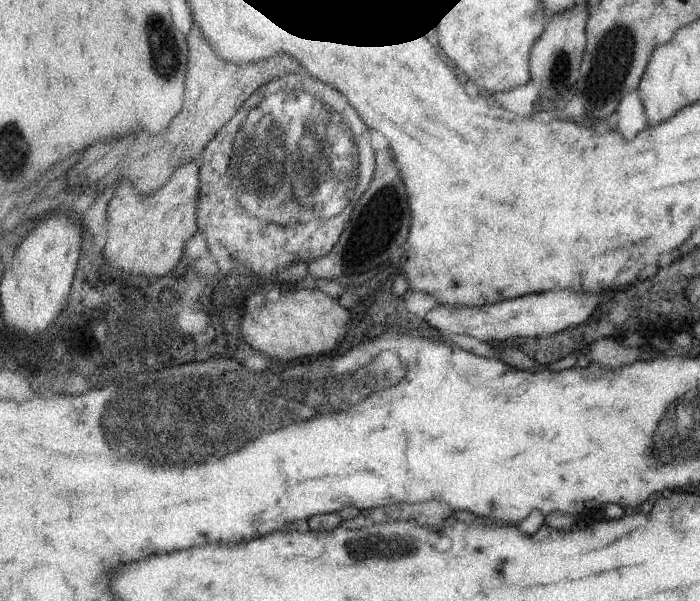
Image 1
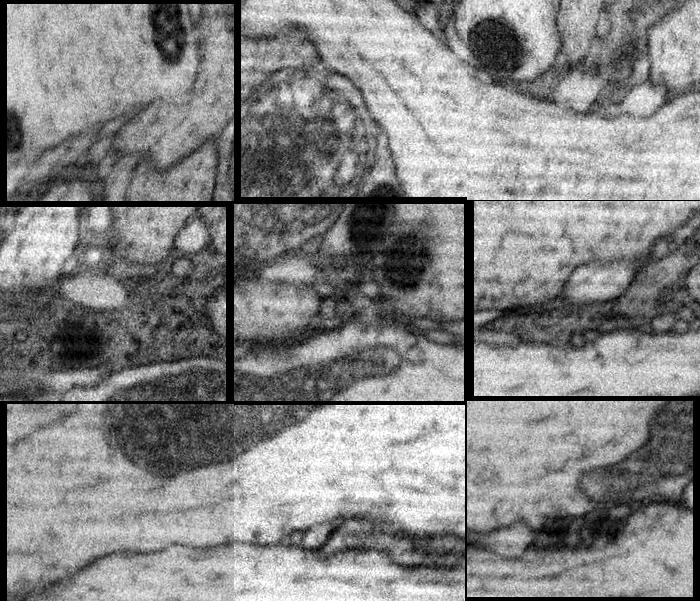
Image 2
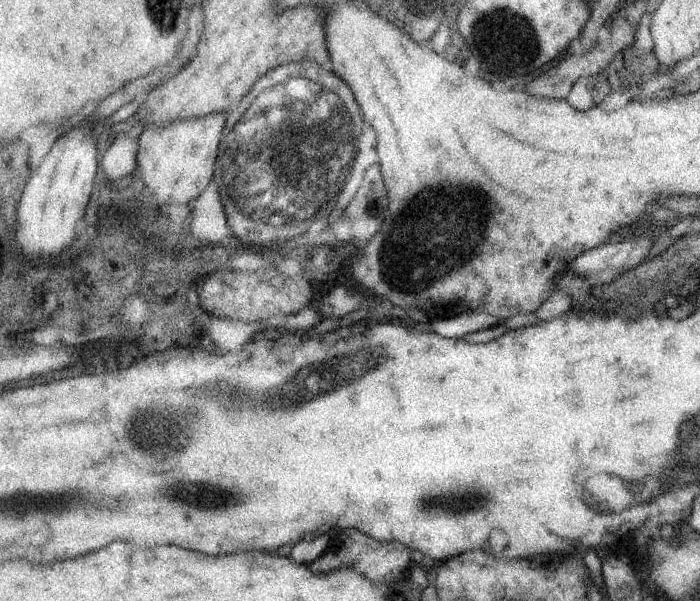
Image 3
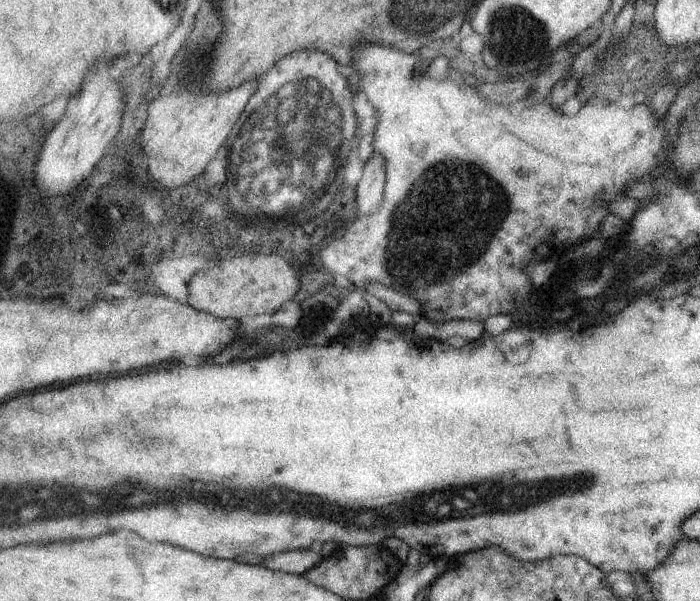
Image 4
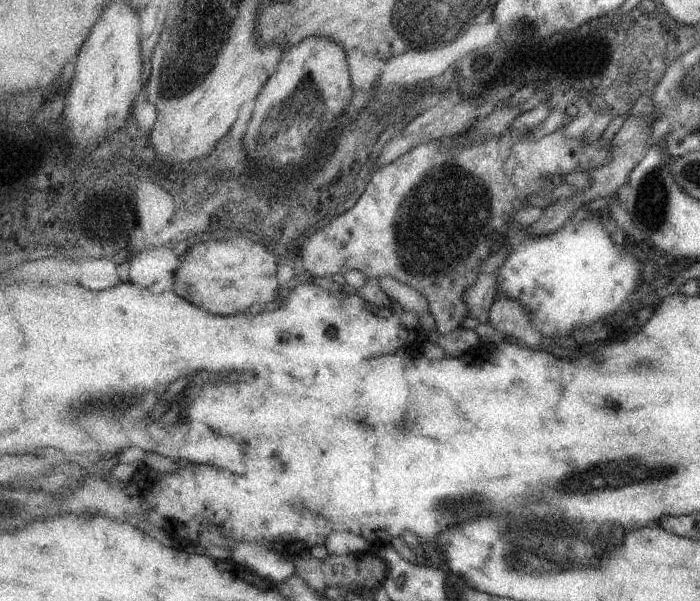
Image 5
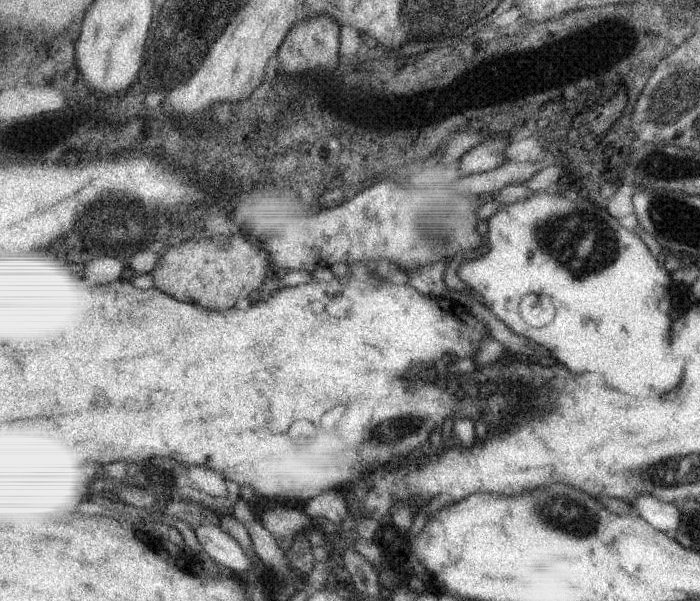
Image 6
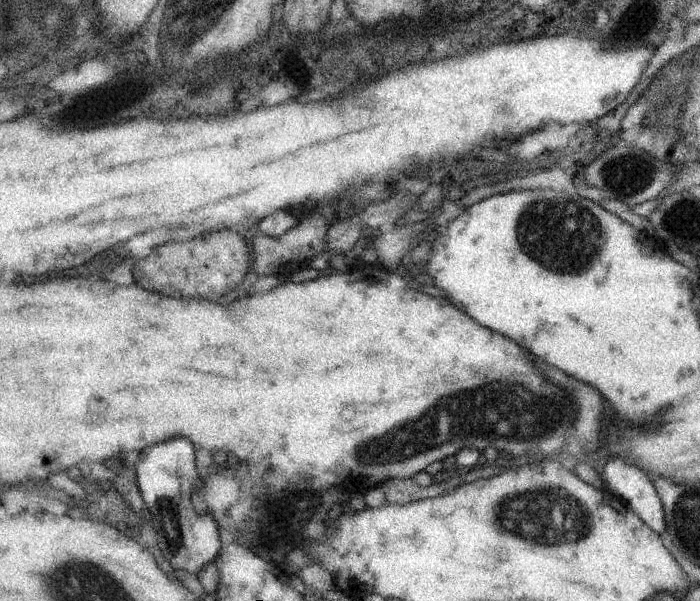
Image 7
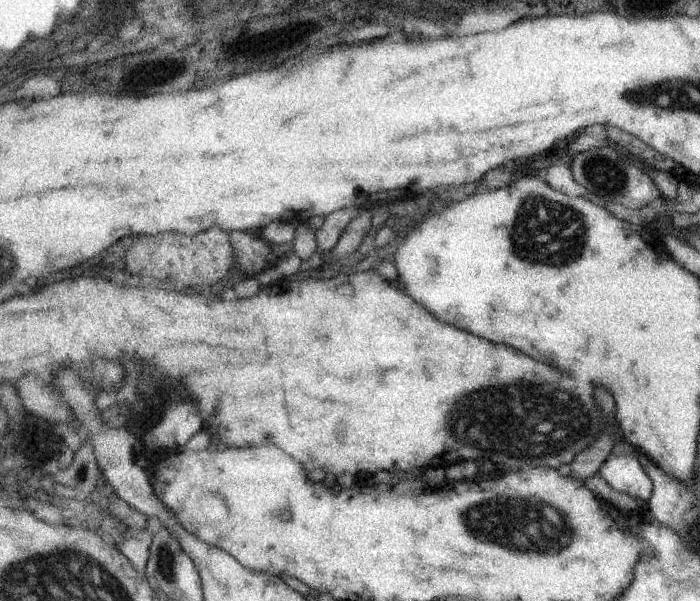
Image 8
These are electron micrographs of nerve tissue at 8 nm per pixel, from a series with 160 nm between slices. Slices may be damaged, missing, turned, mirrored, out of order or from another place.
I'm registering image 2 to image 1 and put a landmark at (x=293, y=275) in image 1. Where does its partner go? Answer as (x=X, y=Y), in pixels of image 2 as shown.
(x=290, y=278)

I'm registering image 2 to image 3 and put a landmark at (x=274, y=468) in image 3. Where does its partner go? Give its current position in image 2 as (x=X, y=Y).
(x=272, y=472)

